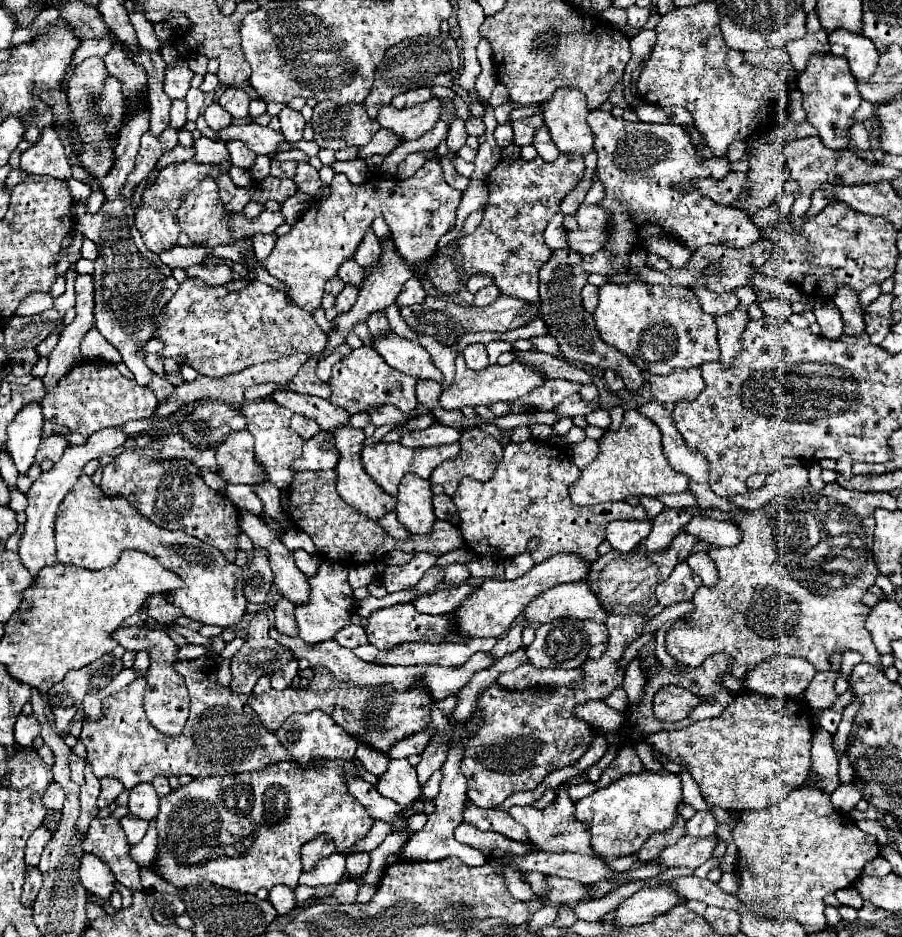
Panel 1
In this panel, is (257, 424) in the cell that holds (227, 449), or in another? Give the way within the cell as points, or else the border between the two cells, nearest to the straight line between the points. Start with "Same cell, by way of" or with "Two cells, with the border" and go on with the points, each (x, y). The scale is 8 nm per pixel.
Two cells, with the border (245, 431), (250, 432), (254, 436), (254, 458), (264, 468), (267, 481)

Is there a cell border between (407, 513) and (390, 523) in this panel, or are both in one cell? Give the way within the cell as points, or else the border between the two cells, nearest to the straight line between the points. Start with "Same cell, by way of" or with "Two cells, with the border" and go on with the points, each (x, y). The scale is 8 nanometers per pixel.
Two cells, with the border (395, 511), (398, 520), (401, 522), (401, 525), (404, 525), (413, 535)

